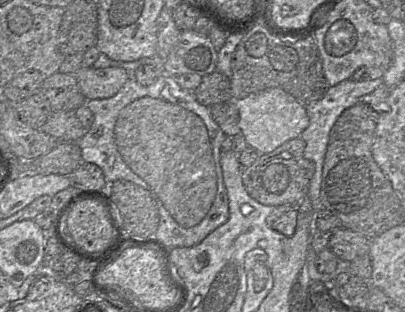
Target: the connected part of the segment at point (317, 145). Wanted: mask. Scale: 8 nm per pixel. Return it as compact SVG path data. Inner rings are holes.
M382 78L369 79L363 81L354 81L352 79L347 79L334 86L330 86L322 98L312 101L311 103L308 103L305 106L309 118L309 125L301 133L300 137L305 141L304 157L308 160L311 160L315 164L315 171L311 178L307 191L307 196L311 200L311 204L313 206L314 211L322 209L322 207L320 206L320 192L323 165L329 142L329 134L333 125L345 109L359 103L360 97L373 92L382 84Z

